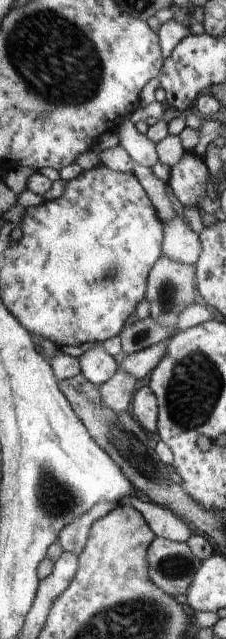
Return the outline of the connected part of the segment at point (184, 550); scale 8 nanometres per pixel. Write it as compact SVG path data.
M162 537L153 540L148 558L150 580L172 597L186 594L201 567L201 561L194 556L187 542Z

